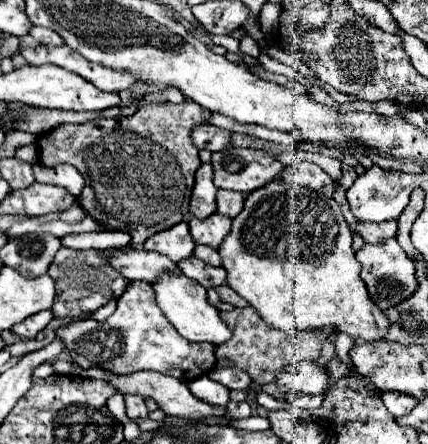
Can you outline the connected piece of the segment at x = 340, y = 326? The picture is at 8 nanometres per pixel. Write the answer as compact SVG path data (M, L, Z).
M277 177L263 189L257 189L247 195L245 209L239 217L233 219L231 235L225 237L219 247L223 267L227 269L227 285L241 295L259 317L273 329L291 333L291 331L309 331L331 327L337 333L347 333L353 339L379 341L387 335L391 321L385 311L381 311L369 297L363 279L359 277L361 265L355 259L351 249L353 233L345 223L341 209L335 201L327 201L321 193L283 185L283 179Z

